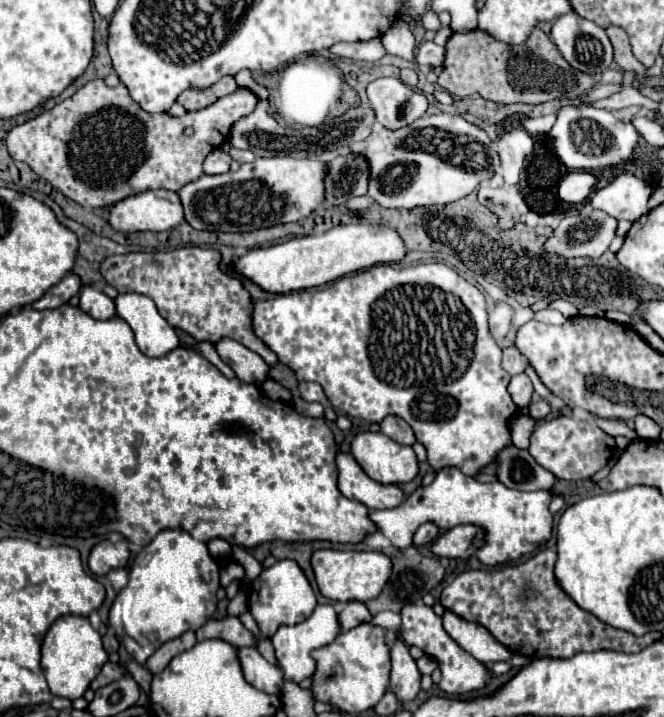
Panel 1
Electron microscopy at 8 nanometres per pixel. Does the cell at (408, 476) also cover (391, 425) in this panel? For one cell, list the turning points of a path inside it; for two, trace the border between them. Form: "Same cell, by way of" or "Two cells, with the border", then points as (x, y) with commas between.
Two cells, with the border (377, 429), (380, 432), (382, 432), (382, 434), (388, 436), (388, 438), (394, 440), (394, 442), (398, 442), (398, 444), (412, 446)

